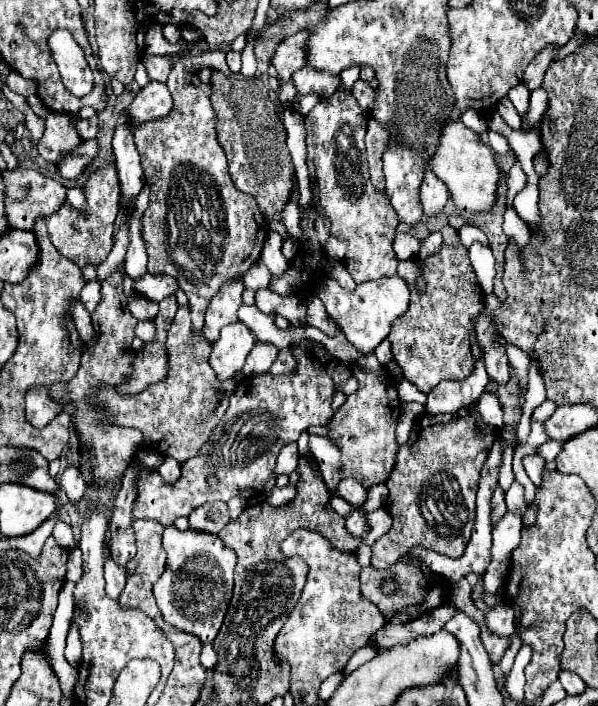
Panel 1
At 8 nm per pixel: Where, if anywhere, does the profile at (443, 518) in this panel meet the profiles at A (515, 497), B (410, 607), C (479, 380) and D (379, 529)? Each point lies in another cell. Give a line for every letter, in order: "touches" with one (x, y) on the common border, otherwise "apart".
A: apart
B: touches (386, 568)
C: touches (450, 413)
D: touches (390, 525)

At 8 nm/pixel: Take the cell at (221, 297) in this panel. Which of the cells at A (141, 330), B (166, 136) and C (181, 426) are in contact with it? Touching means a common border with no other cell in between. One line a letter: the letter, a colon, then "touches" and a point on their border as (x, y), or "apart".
A: apart
B: touches (210, 301)
C: touches (206, 339)

